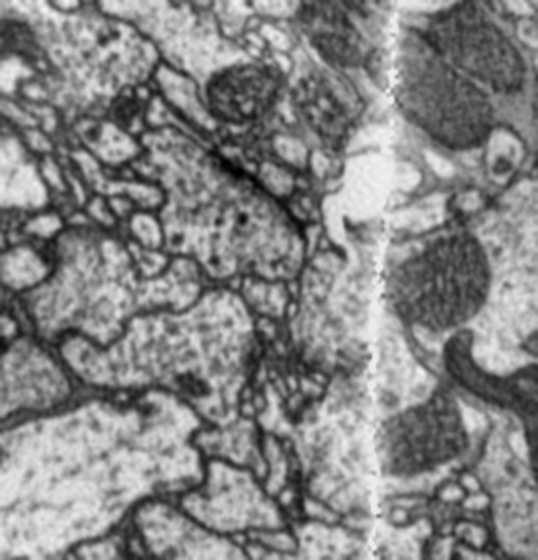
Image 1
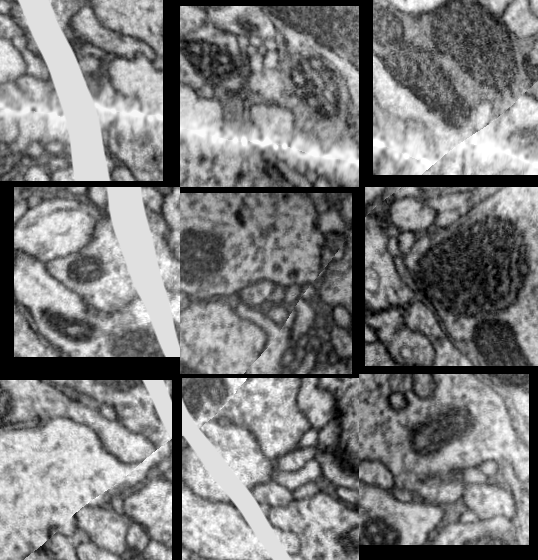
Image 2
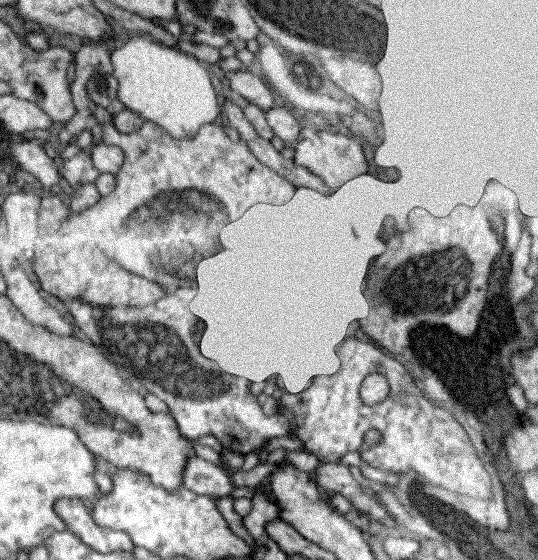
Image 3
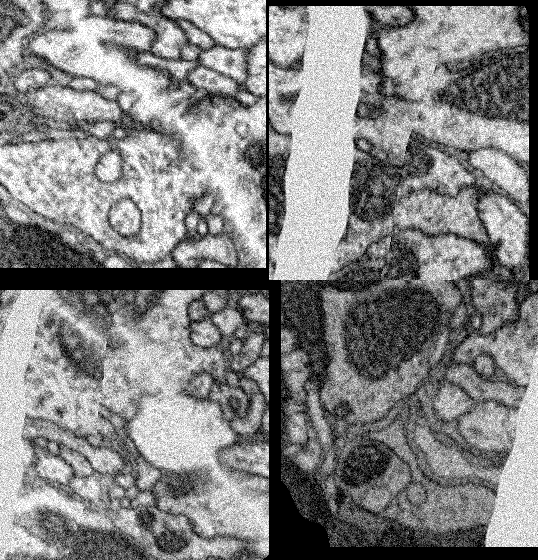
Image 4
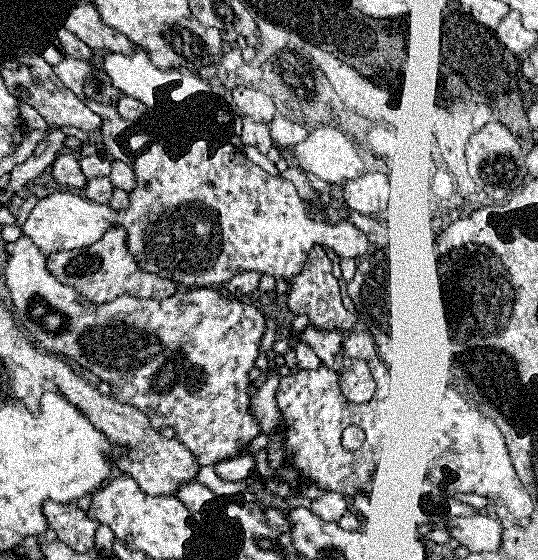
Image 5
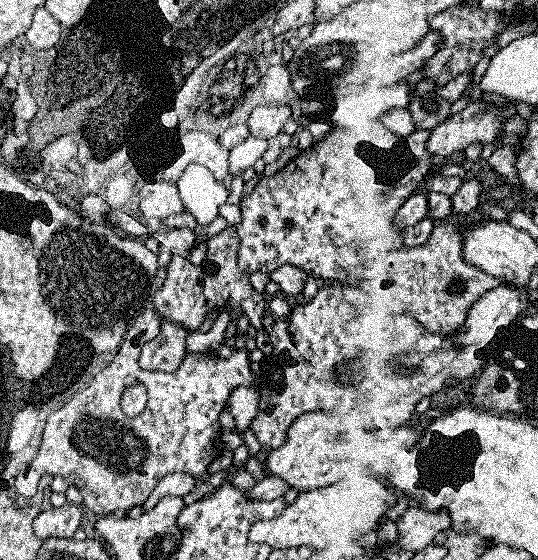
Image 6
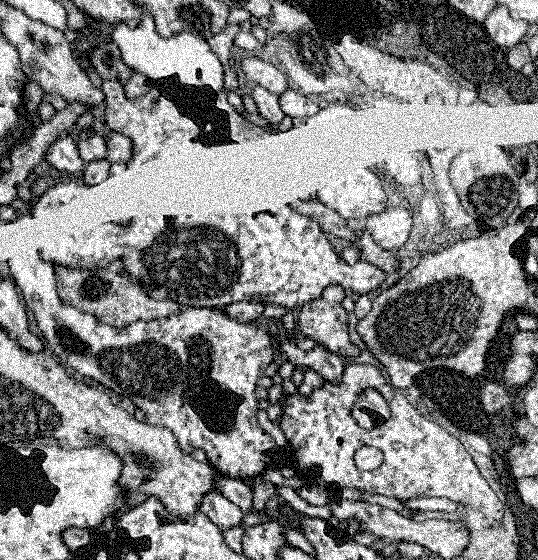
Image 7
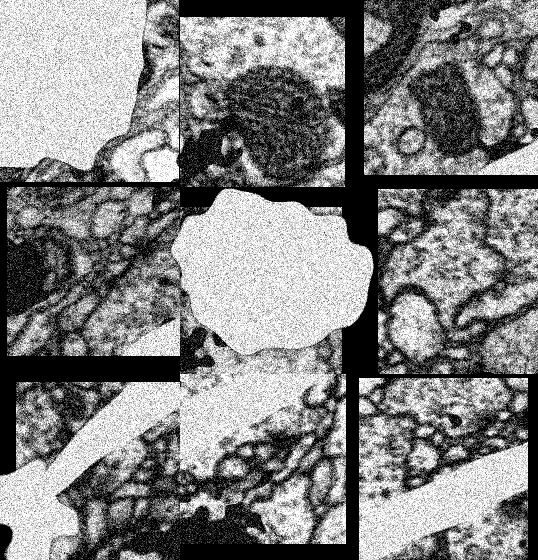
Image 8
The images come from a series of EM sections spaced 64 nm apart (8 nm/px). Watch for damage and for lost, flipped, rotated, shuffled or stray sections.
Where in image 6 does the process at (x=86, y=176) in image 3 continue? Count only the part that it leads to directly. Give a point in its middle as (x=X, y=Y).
(x=445, y=186)

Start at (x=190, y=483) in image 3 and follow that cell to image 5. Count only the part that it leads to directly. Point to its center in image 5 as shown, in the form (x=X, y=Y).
(x=194, y=495)

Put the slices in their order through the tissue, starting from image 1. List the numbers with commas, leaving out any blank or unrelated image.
1, 8, 6, 2, 5, 7, 4, 3

